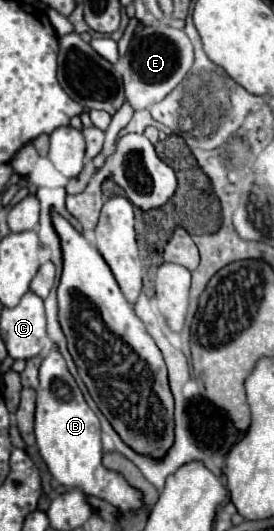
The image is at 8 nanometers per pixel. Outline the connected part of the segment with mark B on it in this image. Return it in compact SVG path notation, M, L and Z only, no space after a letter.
M57 344L43 358L39 368L35 409L35 438L39 453L43 456L51 476L67 490L79 488L91 496L99 496L113 504L117 510L137 510L141 506L139 492L127 486L125 478L107 470L101 464L101 424L97 414L87 406L75 378L71 376L65 358Z

